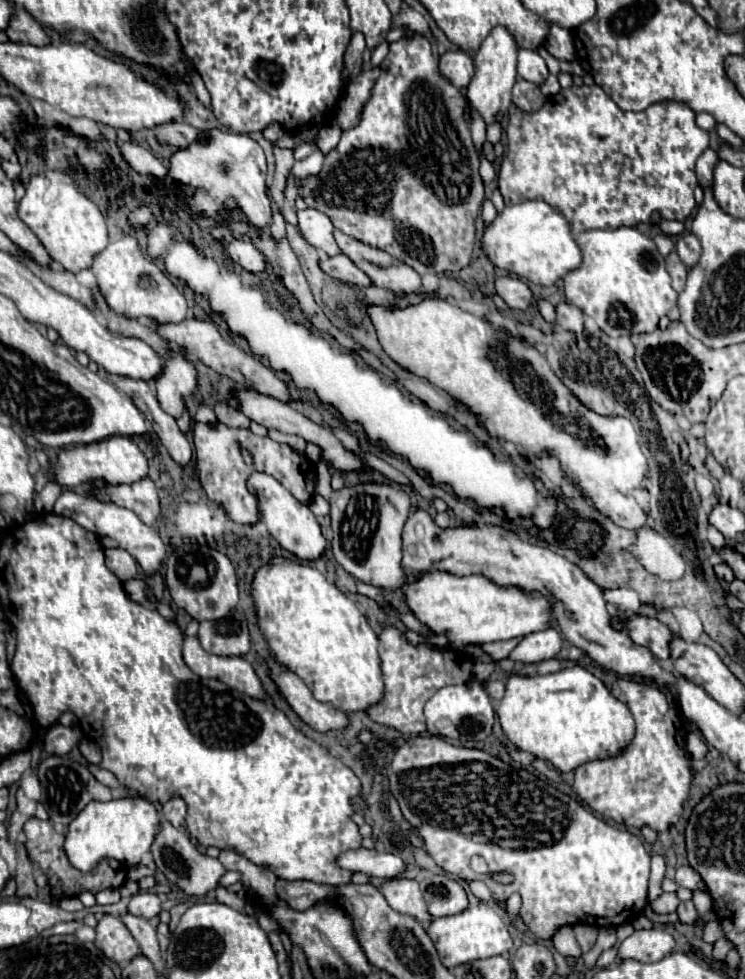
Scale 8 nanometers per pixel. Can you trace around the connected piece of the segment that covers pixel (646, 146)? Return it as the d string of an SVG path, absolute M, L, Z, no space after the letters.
M597 84L563 88L557 96L551 96L545 102L545 106L537 112L523 112L515 104L511 104L509 126L505 130L507 142L509 142L509 154L503 158L501 168L499 168L499 192L505 200L505 204L517 204L517 202L523 202L523 200L543 200L543 202L547 202L549 206L557 208L565 216L573 234L579 234L579 232L585 232L585 230L591 230L591 228L621 228L621 226L635 228L637 224L649 222L651 212L655 212L655 210L667 220L683 222L685 218L689 218L689 214L695 208L695 198L693 198L693 190L697 186L695 162L705 152L705 148L709 146L709 132L701 130L697 126L695 116L697 114L683 102L659 102L659 104L649 106L643 112L623 112Z

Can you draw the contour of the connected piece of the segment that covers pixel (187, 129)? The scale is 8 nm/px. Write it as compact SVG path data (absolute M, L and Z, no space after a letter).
M167 122L167 124L155 126L153 132L155 132L157 142L163 146L175 146L175 144L187 146L189 142L195 142L197 134L199 134L197 128L193 128L185 122Z

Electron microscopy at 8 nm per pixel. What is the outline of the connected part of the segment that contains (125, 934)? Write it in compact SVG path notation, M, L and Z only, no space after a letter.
M103 916L97 924L97 938L95 938L95 946L111 960L115 962L129 962L131 958L135 958L141 950L135 942L135 938L131 936L131 932L127 930L127 926L115 918L115 916Z

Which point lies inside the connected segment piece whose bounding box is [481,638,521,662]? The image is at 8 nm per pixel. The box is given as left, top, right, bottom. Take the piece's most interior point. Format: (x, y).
(498, 650)

